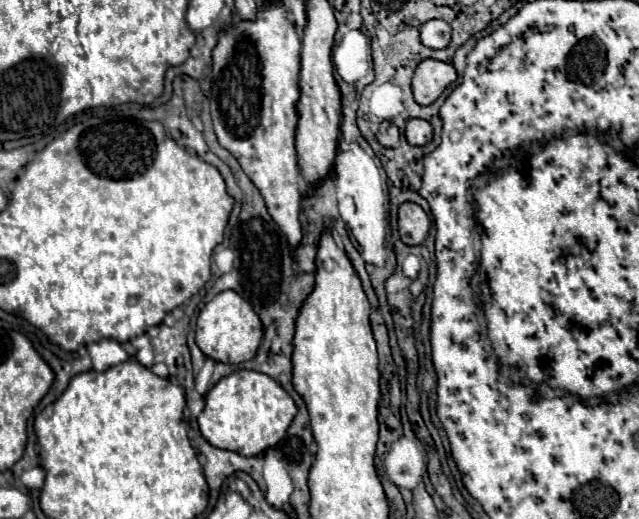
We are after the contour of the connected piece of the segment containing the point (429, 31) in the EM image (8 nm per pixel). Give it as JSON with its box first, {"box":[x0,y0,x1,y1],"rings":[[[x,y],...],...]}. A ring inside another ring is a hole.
{"box":[420,20,452,48],"rings":[[[430,20],[422,26],[420,38],[428,48],[446,48],[452,38],[452,28],[444,20]]]}

